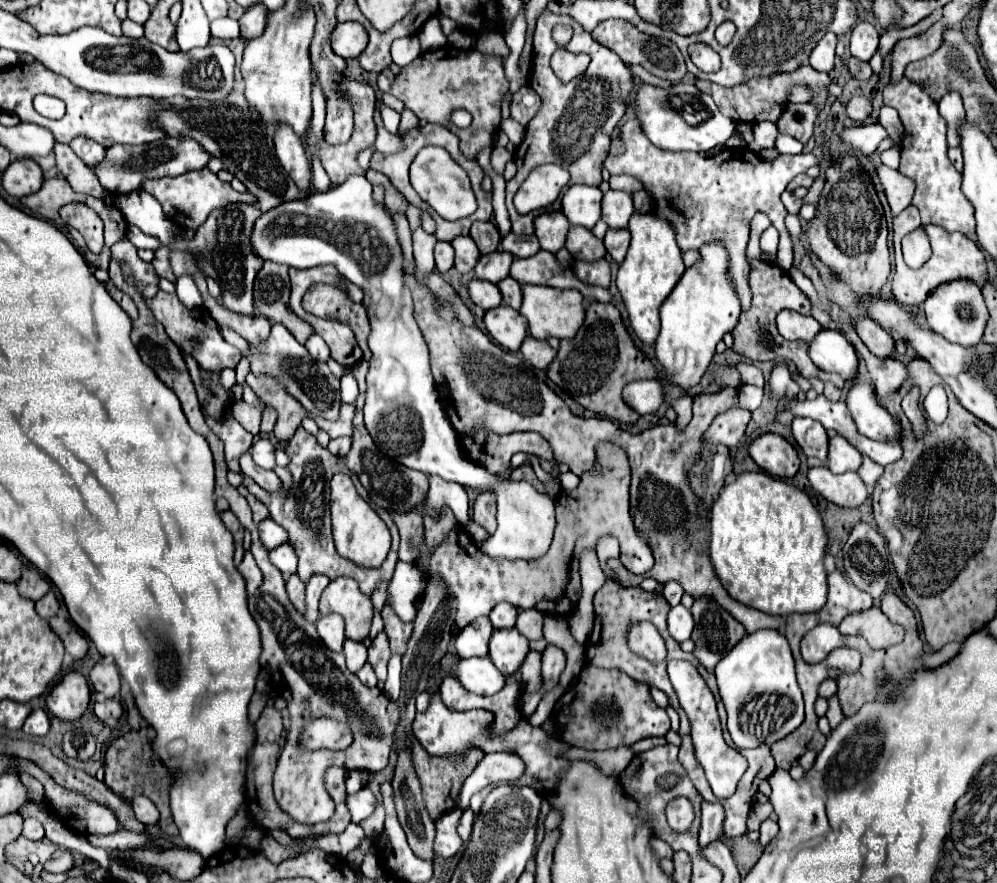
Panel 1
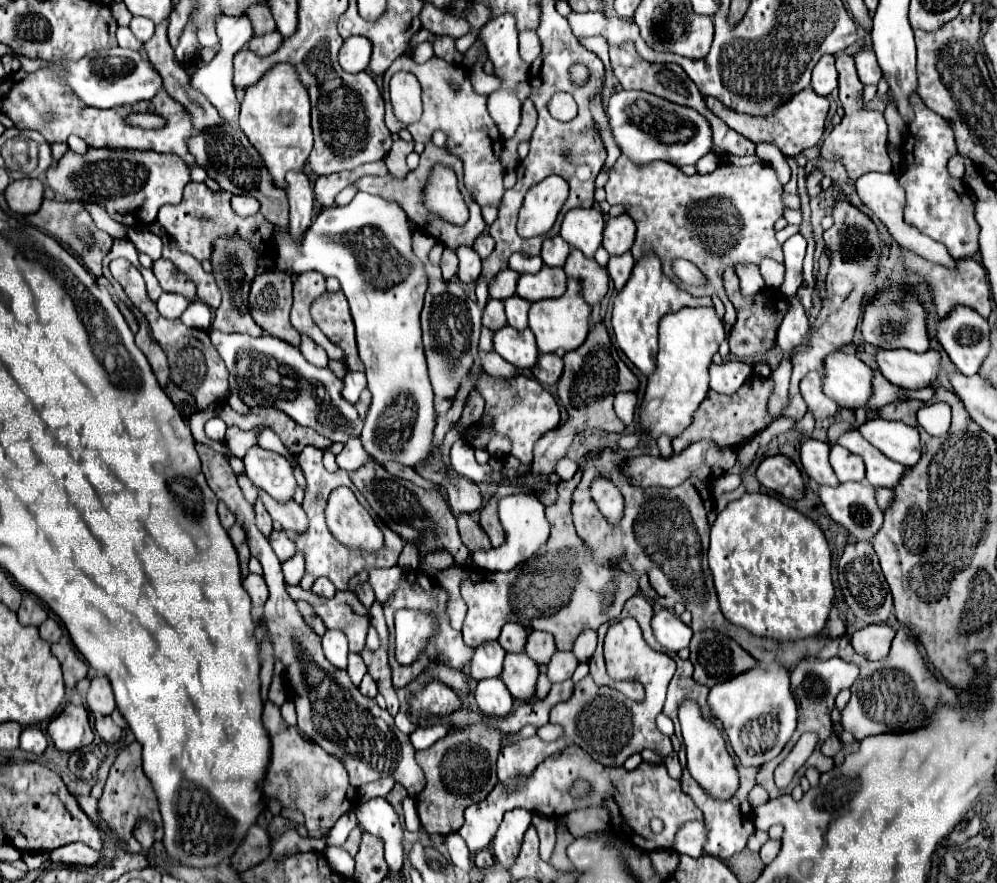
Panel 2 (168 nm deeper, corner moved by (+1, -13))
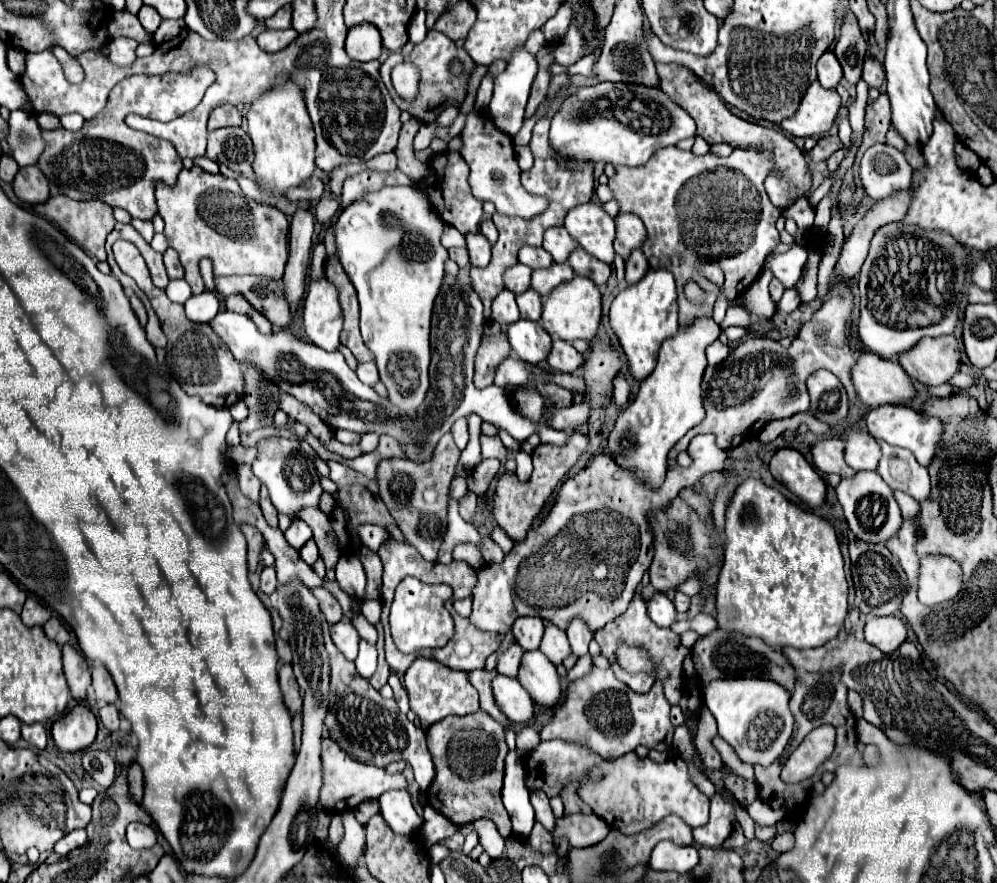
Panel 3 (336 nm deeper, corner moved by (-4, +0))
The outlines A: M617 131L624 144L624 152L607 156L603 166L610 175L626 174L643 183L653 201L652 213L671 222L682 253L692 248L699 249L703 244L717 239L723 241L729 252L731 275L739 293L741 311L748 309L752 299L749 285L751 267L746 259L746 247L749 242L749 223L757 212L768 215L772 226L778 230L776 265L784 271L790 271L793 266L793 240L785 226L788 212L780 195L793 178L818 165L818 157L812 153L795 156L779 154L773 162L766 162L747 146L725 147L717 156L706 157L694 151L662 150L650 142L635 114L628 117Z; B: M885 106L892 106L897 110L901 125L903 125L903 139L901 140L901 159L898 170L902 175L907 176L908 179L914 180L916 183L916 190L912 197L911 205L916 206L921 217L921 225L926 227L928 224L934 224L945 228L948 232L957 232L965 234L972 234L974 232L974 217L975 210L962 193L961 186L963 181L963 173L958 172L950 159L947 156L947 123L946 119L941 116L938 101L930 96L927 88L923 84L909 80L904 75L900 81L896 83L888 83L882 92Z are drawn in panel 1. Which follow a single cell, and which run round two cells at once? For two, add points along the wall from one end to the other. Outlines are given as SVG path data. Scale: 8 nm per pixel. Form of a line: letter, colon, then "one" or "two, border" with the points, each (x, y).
A: one
B: one

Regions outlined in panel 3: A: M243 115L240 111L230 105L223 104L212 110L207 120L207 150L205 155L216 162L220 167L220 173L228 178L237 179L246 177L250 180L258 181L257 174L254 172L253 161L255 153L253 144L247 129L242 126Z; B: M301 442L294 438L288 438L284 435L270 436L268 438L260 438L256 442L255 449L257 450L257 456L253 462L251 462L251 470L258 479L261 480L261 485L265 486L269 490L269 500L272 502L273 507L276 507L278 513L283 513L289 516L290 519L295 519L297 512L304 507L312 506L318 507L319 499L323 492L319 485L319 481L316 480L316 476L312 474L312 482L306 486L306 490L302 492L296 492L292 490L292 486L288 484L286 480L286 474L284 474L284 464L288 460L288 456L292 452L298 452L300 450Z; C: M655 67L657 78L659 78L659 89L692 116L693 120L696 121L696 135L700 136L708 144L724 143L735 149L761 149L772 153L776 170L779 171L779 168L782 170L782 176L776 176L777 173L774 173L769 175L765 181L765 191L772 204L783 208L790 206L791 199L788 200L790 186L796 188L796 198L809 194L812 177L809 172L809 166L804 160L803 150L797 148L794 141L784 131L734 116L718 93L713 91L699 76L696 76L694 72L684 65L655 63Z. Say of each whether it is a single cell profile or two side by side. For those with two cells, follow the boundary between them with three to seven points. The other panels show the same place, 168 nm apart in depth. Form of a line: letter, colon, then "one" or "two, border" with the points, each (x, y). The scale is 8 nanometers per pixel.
A: two, border (240, 127), (222, 126), (209, 131)
B: one
C: one

